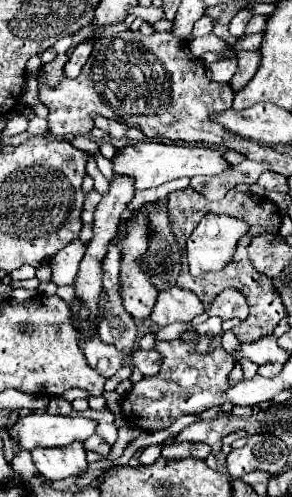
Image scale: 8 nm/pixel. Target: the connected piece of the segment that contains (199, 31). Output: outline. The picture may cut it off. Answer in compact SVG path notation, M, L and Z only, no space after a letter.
M202 17L200 21L194 23L194 31L192 31L192 37L204 37L206 33L212 33L214 29L214 23L210 17Z

